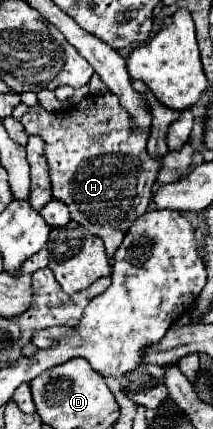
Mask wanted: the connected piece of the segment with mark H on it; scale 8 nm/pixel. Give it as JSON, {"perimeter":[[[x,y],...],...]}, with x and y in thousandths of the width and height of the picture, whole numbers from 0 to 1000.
{"perimeter":[[[516,214],[479,224],[404,224],[376,242],[310,261],[225,261],[197,247],[160,247],[131,252],[94,284],[103,294],[122,294],[131,317],[160,312],[207,326],[207,359],[235,387],[254,462],[291,466],[319,480],[338,517],[413,531],[441,550],[479,555],[507,606],[526,615],[535,587],[573,569],[592,536],[610,536],[638,508],[685,499],[732,410],[751,401],[761,373],[714,368],[685,350],[695,312],[629,312],[629,303],[610,303],[610,270],[592,266],[592,256],[573,256],[554,228],[535,228],[535,219]]]}

